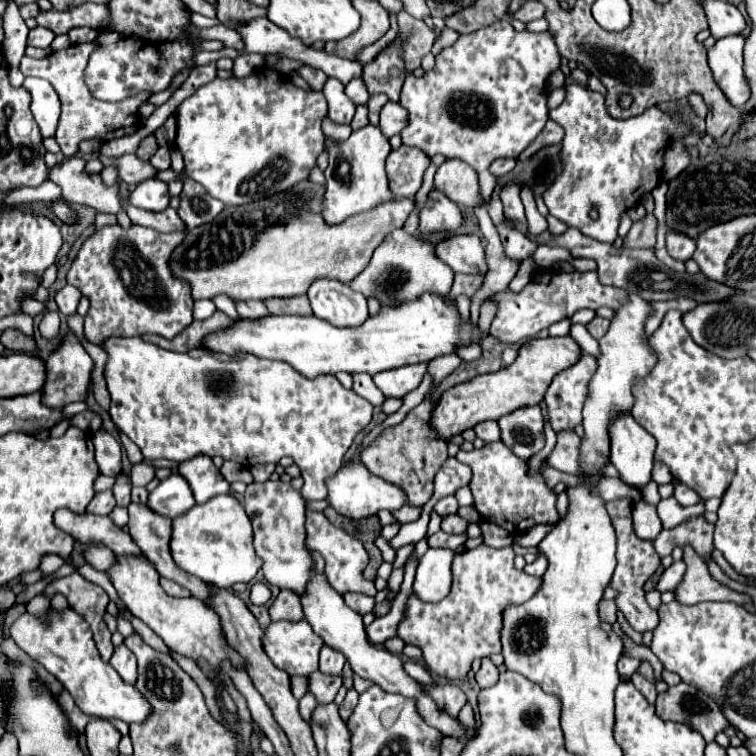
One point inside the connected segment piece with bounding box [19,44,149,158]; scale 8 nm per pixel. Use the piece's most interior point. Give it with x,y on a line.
82,117

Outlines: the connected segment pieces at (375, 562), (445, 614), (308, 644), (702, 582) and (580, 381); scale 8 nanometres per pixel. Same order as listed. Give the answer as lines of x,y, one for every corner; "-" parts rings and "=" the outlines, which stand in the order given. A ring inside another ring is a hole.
331,506
323,514
329,518
329,522
333,522
333,526
341,526
341,530
345,530
347,534
351,534
353,538
357,538
357,540
363,542
363,546
365,546
365,550
369,552
369,558
371,558
369,566
363,572
363,576
367,580
375,580
377,568
383,564
381,552
375,546
375,538
381,534
381,522
379,522
379,518
373,516
373,518
365,518
365,520
351,520
351,518
345,518
345,516
337,514
=
481,544
475,550
465,550
461,556
455,556
451,592
441,602
427,604
415,596
409,598
407,616
399,624
397,634
423,650
423,660
433,674
461,680
475,658
501,654
501,614
505,606
527,602
541,588
539,576
515,570
513,556
511,546
495,550
=
307,620
271,622
263,636
263,648
271,662
289,676
309,676
319,670
323,638
313,632
=
685,548
683,560
687,564
687,572
685,572
685,578
683,578
681,586
675,588
677,600
681,604
691,606
691,604
707,602
707,600
731,600
731,602
737,602
739,606
743,606
749,612
755,612
753,600
747,594
735,592
729,586
715,580
711,576
707,564
691,548
=
581,352
577,364
569,366
553,378
545,392
549,420
555,432
573,430
583,422
583,406
589,396
589,378
597,372
597,358

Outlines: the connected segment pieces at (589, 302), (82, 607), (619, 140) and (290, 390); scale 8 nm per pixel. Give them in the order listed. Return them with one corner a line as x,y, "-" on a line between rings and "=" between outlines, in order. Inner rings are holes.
537,272
531,282
521,290
521,292
513,292
513,290
503,290
493,294
489,300
493,300
497,304
497,312
491,324
491,336
513,344
519,342
523,338
533,338
537,332
541,332
543,328
571,318
577,310
581,308
601,308
607,306
611,310
617,310
617,306
623,306
625,302
629,302
629,292
621,290
617,286
605,286
599,282
597,272
=
73,572
71,576
49,582
41,594
45,598
63,594
67,598
69,606
73,606
73,610
77,610
77,614
81,614
85,618
85,622
89,622
89,628
93,630
95,646
97,646
101,658
105,662
109,662
109,658
113,654
113,642
111,642
111,632
107,630
107,626
103,622
103,612
105,612
105,606
109,604
107,592
101,586
85,580
79,572
=
577,82
565,84
565,100
559,108
549,110
549,118
565,130
561,142
563,168
549,190
545,190
543,200
551,216
599,242
613,242
617,238
621,214
639,200
639,190
643,194
645,188
653,190
659,184
665,142
691,130
691,124
683,118
671,116
657,106
647,108
639,116
617,120
609,116
599,92
-
593,206
599,210
597,220
589,216
=
107,338
103,350
107,352
105,380
111,394
109,414
115,426
139,446
147,460
167,458
183,462
197,454
207,454
211,458
223,456
225,460
249,468
261,462
277,464
283,456
291,456
301,468
303,498
307,502
323,500
327,498
325,482
341,468
353,438
371,422
373,406
353,390
345,390
335,376
317,376
309,380
285,362
263,360
249,354
215,354
205,348
179,354
141,338

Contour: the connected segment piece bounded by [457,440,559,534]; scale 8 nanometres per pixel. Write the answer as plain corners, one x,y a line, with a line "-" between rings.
501,440
497,444
485,444
481,450
473,452
459,450
457,460
472,470
469,487
474,498
473,506
485,520
499,524
511,534
519,534
535,524
559,520
555,494
551,492
551,488
545,486
541,474
535,474
533,478
527,476
527,462
515,456

